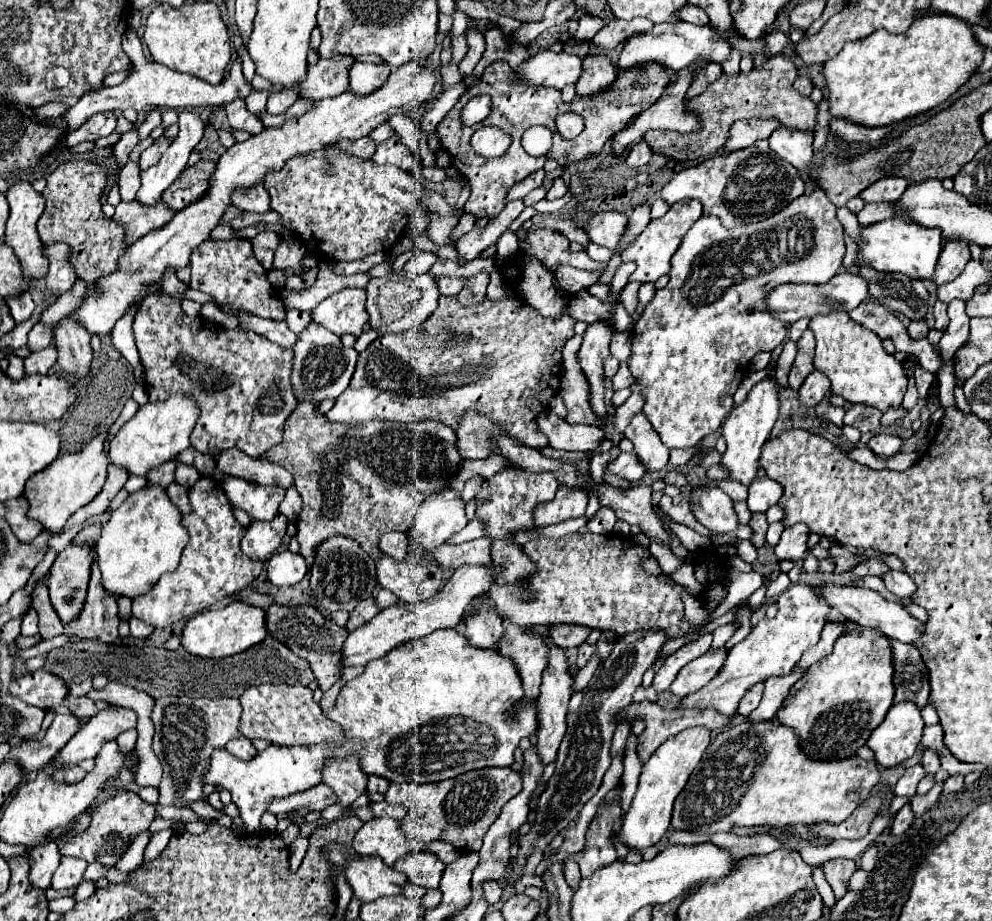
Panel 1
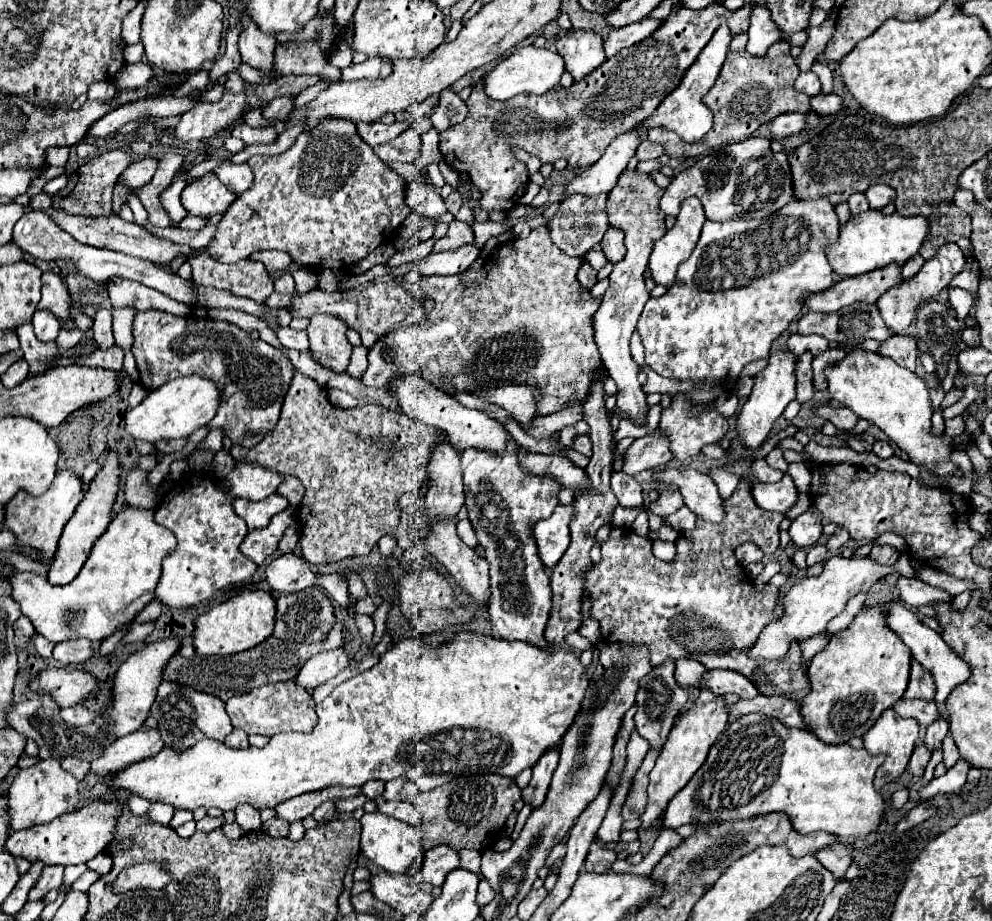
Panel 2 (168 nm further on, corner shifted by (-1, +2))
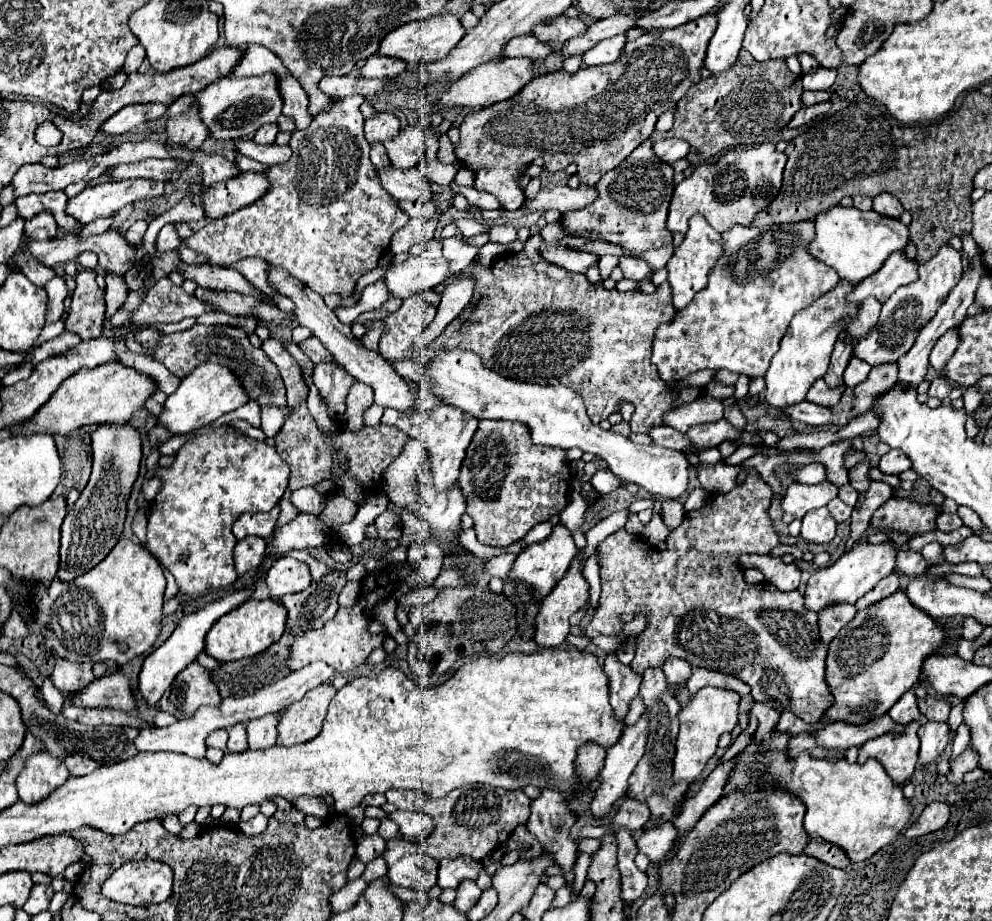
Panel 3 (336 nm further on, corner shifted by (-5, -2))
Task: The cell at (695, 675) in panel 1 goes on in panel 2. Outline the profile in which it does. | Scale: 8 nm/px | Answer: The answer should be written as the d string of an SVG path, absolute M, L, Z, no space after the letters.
M677 660L675 662L675 680L679 682L679 686L685 688L693 688L701 674L703 674L703 664L699 664L697 660Z

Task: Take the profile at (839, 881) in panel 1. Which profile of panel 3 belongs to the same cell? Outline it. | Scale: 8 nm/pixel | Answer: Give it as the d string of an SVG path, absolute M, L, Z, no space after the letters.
M813 838L813 840L807 844L805 854L807 854L807 856L815 856L817 860L827 862L827 864L831 864L831 866L835 866L835 868L843 868L843 870L845 870L845 868L849 866L847 854L845 854L839 846L831 844L831 842L823 840L823 838Z

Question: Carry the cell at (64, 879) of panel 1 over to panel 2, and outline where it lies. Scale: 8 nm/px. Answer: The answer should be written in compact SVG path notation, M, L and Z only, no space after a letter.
M45 866L43 874L39 874L35 888L31 888L29 892L29 900L31 902L43 900L51 888L61 886L61 878L63 878L63 866Z

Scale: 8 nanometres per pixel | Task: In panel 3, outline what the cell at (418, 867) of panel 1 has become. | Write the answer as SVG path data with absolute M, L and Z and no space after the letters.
M459 856L459 858L445 858L439 862L439 878L437 878L437 886L439 888L455 888L461 880L477 878L481 864L471 860L469 856Z

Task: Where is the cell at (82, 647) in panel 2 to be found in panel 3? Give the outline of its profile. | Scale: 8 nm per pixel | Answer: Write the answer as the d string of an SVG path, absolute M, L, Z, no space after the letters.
M57 658L53 670L53 684L63 694L69 696L81 690L85 684L93 680L93 664L91 662L69 662Z

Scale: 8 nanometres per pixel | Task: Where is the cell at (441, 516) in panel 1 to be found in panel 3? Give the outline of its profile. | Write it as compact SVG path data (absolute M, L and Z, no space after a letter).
M441 406L437 410L417 410L417 412L405 412L405 414L387 408L381 422L411 434L413 438L421 440L427 446L433 486L437 490L451 490L455 486L455 482L459 478L461 462L465 458L465 450L471 444L471 438L477 430L477 424L479 424L477 418L473 418L471 414L467 414L455 406Z

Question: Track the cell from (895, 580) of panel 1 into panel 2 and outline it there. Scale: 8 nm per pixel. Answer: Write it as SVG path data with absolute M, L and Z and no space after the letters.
M901 578L899 580L899 596L903 602L907 602L909 606L935 606L935 604L943 604L943 602L951 602L953 596L947 594L945 590L933 588L917 578Z

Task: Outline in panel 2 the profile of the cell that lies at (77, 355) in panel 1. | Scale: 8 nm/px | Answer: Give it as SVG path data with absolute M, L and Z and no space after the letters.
M45 270L41 274L41 302L39 308L47 308L53 314L57 314L57 318L61 320L61 324L65 328L73 328L69 322L69 308L71 308L71 296L67 292L67 288L63 286L63 280L59 274Z

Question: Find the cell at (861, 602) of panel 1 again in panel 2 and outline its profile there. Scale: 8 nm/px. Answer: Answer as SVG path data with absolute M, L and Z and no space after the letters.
M887 602L885 606L887 606L887 610L889 610L889 614L887 614L889 628L895 630L895 632L901 636L901 640L903 640L903 642L907 644L907 648L913 652L913 658L933 676L935 686L937 686L935 702L937 702L937 704L943 704L943 702L947 700L947 696L951 694L951 690L957 688L959 684L963 684L963 682L971 676L971 666L967 666L965 660L959 658L959 656L943 642L943 638L941 638L937 632L933 632L931 628L927 628L925 624L921 624L913 612L909 612L907 608L903 608L903 606L897 604L897 602Z

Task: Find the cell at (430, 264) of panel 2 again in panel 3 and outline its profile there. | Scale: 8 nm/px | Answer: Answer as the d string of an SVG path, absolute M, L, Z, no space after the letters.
M411 256L409 260L391 266L385 274L385 282L389 294L407 298L411 294L431 290L435 284L441 284L447 278L447 270L449 270L447 258L427 260L421 256Z

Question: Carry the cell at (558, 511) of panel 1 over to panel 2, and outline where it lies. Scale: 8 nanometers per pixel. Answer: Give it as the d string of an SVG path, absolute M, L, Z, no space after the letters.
M557 506L549 518L543 518L533 526L537 552L547 570L551 570L569 548L571 516L573 516L573 506Z

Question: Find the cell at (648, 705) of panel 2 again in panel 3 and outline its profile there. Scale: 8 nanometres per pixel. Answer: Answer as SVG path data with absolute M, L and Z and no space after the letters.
M649 668L643 674L639 696L643 698L643 704L647 706L649 734L647 734L647 750L629 778L629 798L643 800L649 806L653 820L657 820L657 818L671 820L675 806L685 792L685 784L671 784L671 764L673 764L673 756L675 756L675 738L679 732L677 714L681 710L681 704L679 704L675 692L671 690L661 668Z

